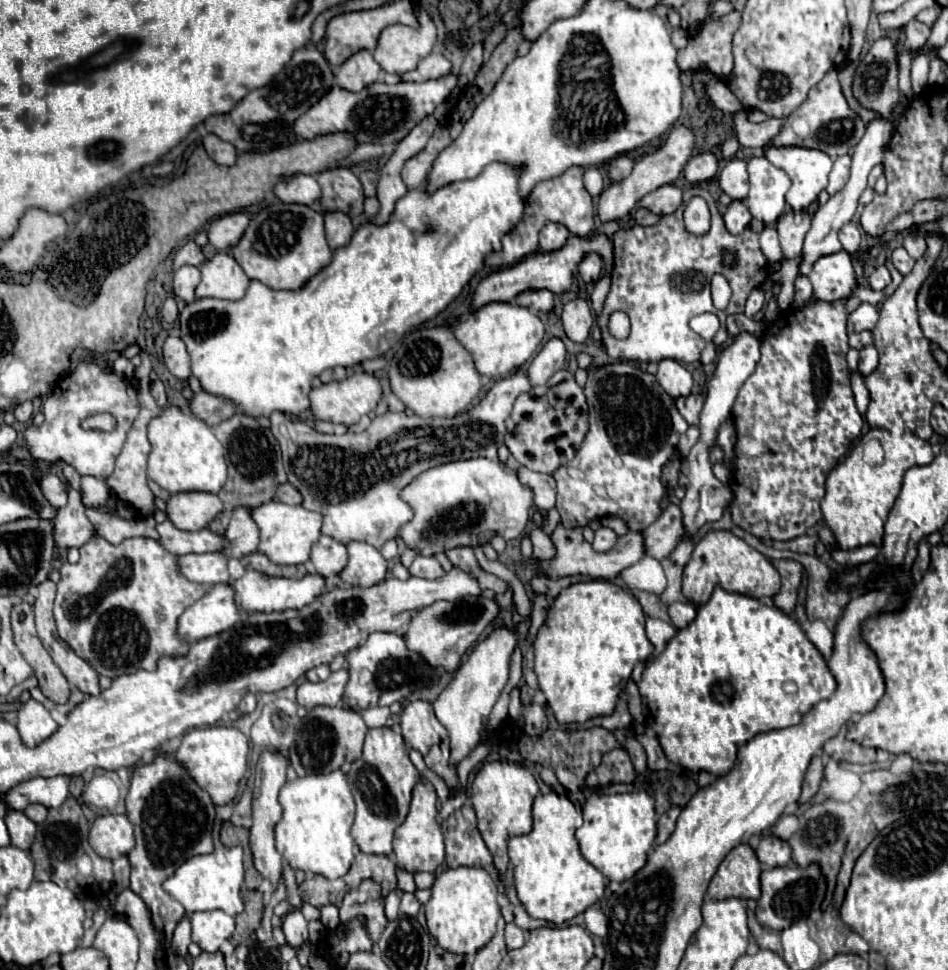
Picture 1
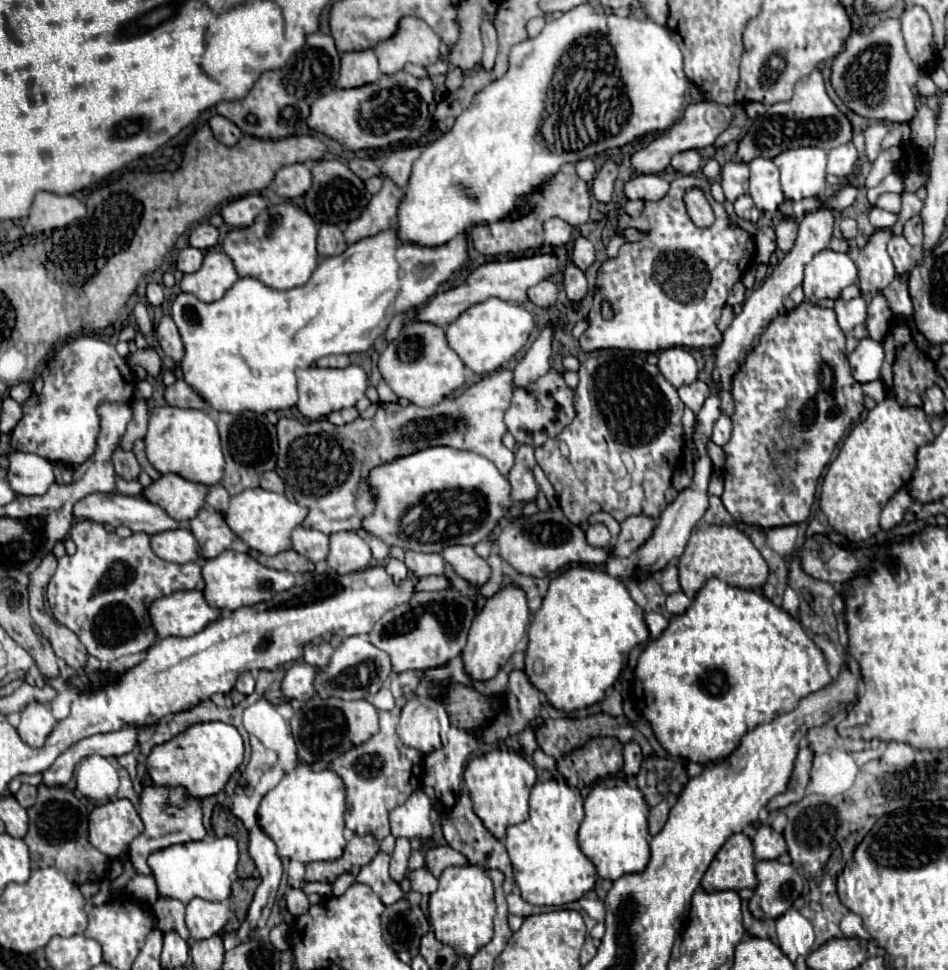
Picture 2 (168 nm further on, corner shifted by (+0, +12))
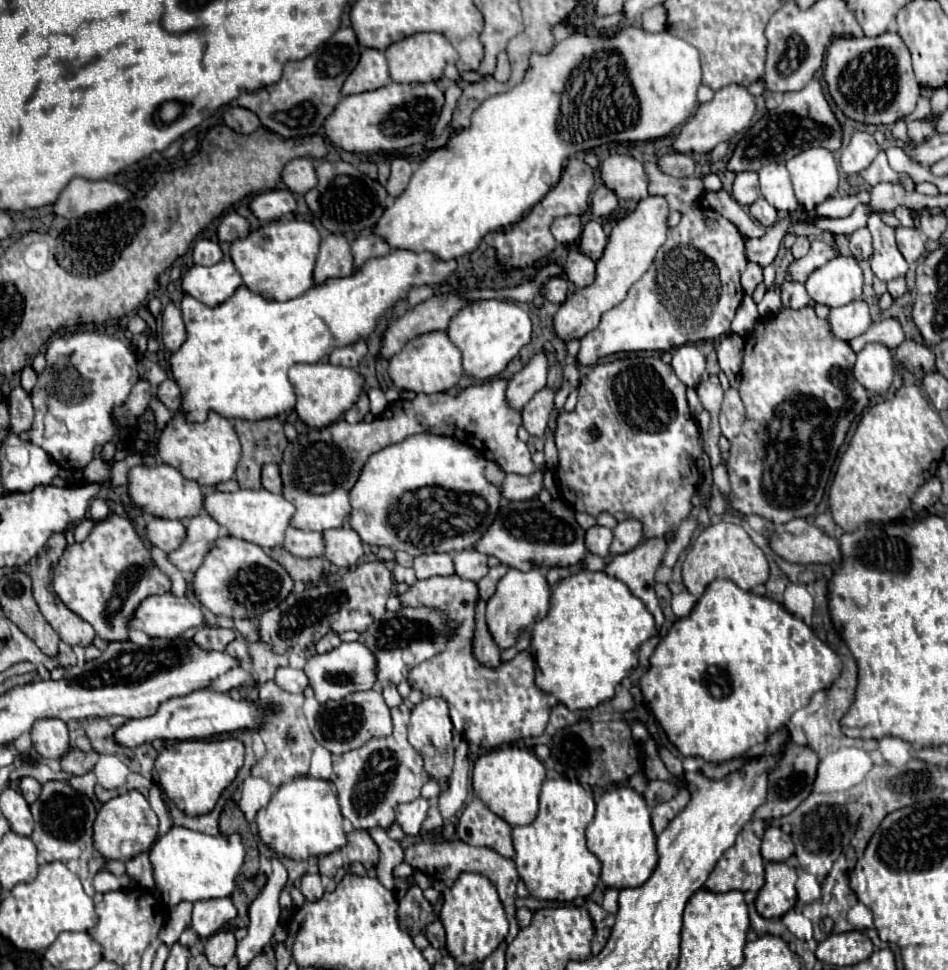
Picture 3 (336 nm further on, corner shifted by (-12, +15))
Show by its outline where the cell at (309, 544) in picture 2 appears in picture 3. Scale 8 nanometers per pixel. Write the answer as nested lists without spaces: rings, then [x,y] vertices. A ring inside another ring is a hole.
[[[289,527],[285,531],[283,549],[287,549],[293,557],[321,557],[325,543],[321,541],[321,533],[315,531],[301,531]]]

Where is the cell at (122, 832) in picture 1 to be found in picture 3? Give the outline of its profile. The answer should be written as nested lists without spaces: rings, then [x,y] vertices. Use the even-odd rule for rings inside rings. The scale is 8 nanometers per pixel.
[[[127,791],[123,795],[109,799],[99,809],[97,819],[93,823],[93,845],[107,861],[109,859],[129,861],[131,857],[149,851],[149,847],[157,839],[157,829],[159,829],[159,821],[149,801],[139,791]]]

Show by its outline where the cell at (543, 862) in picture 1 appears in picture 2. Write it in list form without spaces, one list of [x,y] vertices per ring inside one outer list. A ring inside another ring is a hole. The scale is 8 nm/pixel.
[[[537,782],[529,798],[529,820],[509,826],[505,848],[523,900],[535,906],[561,906],[579,900],[597,882],[593,862],[579,850],[577,830],[584,818],[584,799],[565,782]]]

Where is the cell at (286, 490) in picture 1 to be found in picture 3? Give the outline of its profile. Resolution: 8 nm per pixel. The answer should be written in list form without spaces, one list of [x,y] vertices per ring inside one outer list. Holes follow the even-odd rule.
[[[263,465],[261,469],[261,483],[263,489],[271,493],[281,493],[281,473],[277,465]]]

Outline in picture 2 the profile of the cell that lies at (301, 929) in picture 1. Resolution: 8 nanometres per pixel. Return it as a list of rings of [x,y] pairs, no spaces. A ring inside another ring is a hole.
[[[289,890],[287,894],[285,894],[285,900],[287,900],[287,910],[295,916],[295,918],[299,918],[301,914],[305,914],[307,910],[309,910],[309,900],[307,900],[307,896],[301,892],[301,890]]]

